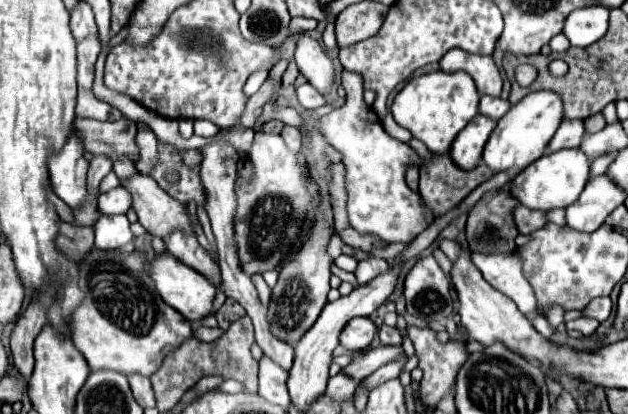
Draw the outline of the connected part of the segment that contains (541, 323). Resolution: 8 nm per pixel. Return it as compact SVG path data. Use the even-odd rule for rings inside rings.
M536 316L536 318L532 320L532 324L534 324L534 328L536 328L544 338L550 338L552 332L554 332L554 328L548 324L548 318L546 318L546 316Z

